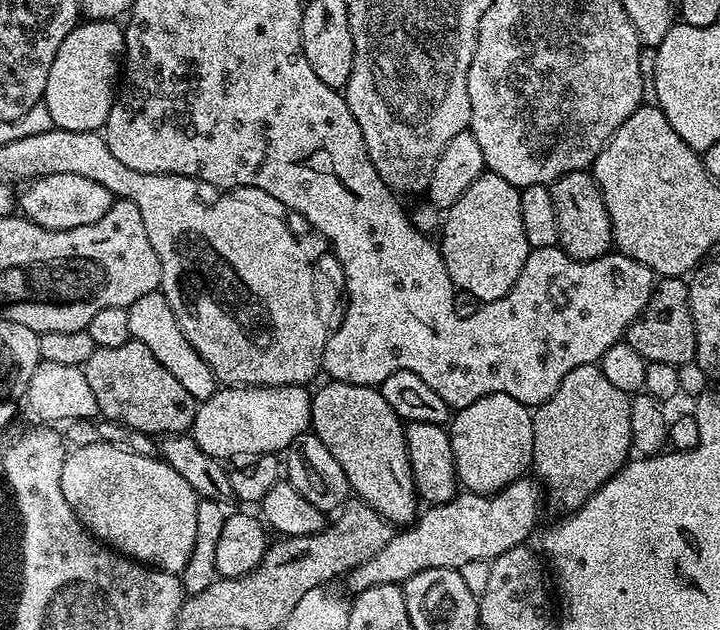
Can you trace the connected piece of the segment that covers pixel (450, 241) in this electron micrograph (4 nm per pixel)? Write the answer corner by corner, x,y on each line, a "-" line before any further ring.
484,171
469,186
466,194
462,194
462,198
458,198
458,202
447,209
442,220
443,230
444,237
438,240
440,256
444,259
445,272
461,293
469,292
476,302
487,302
502,298
512,289
514,282
518,282
518,274
522,274
522,266
530,249
526,242
526,230
522,230
520,189
506,182
506,178
498,178
498,174

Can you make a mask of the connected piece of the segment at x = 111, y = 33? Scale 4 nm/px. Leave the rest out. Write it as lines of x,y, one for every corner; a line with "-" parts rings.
116,20
80,22
66,34
62,46
58,46
58,54
54,54
54,66
50,66
42,101
50,110
55,127
79,132
103,129
118,91
123,54
124,29

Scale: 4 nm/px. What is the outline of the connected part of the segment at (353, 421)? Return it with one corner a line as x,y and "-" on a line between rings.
332,380
321,386
312,396
312,422
311,431
338,458
338,466
348,479
349,489
359,499
365,500
378,514
382,514
394,526
408,526
417,519
418,497
416,495
416,483
412,477
410,458
406,450
406,438
404,437
405,421
401,420
382,398
382,394
375,387
367,384
347,384
341,380

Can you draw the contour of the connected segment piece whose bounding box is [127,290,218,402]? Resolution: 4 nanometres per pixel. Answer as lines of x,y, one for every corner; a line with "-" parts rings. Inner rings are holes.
157,290
150,294
142,294
138,302
134,302
127,308
130,318
130,334
132,339
142,342
174,378
178,378
179,384
185,388
197,402
210,398
218,391
218,381
210,366
190,346
186,334
182,334
182,326
178,326
178,318
174,318
174,310
170,310
170,302
166,302
164,293

